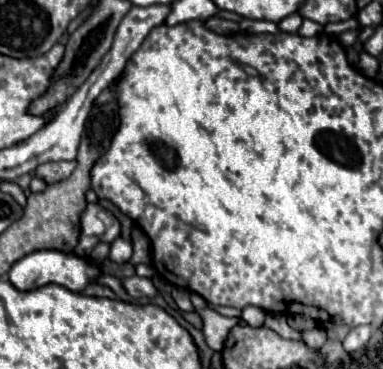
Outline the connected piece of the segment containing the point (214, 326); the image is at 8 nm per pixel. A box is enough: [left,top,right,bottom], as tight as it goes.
[191,294,240,352]

